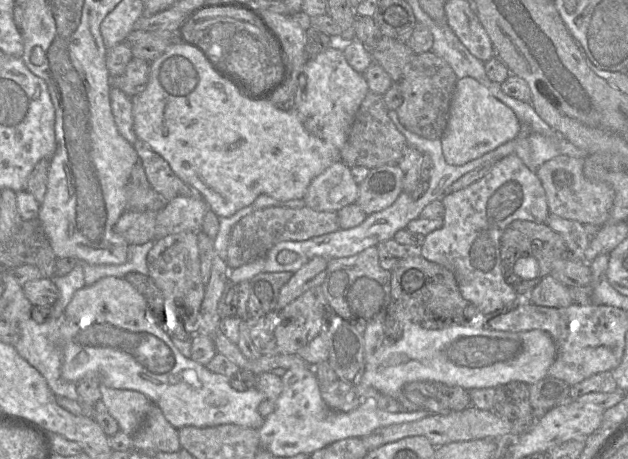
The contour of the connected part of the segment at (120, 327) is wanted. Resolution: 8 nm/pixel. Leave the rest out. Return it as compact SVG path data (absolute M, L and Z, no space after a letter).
M107 276L77 290L58 319L58 325L58 347L62 353L61 377L65 381L78 383L86 377L96 377L100 384L107 387L141 392L161 409L165 419L177 430L185 426L223 424L259 429L264 422L258 412L262 393L256 387L236 391L224 375L213 373L182 355L173 344L170 332L151 313L145 298L124 278Z

